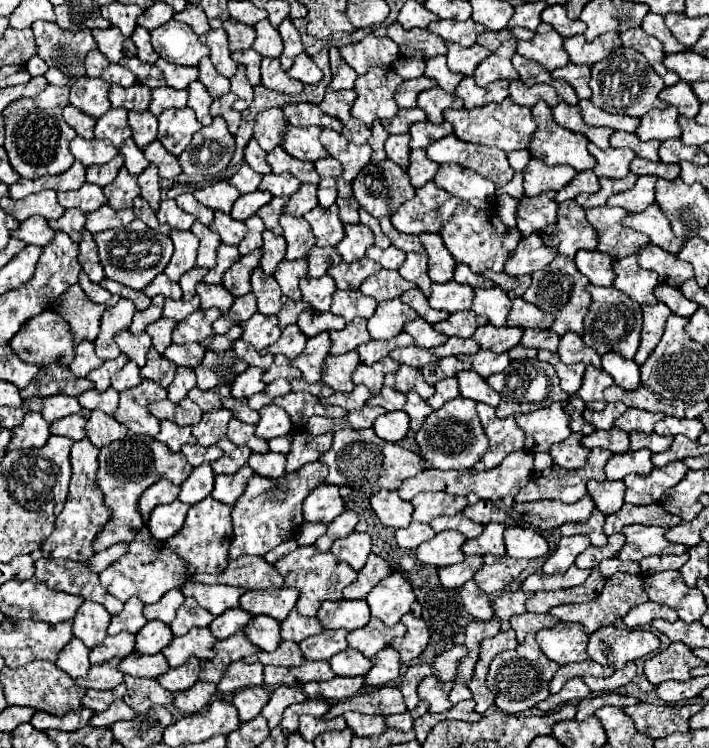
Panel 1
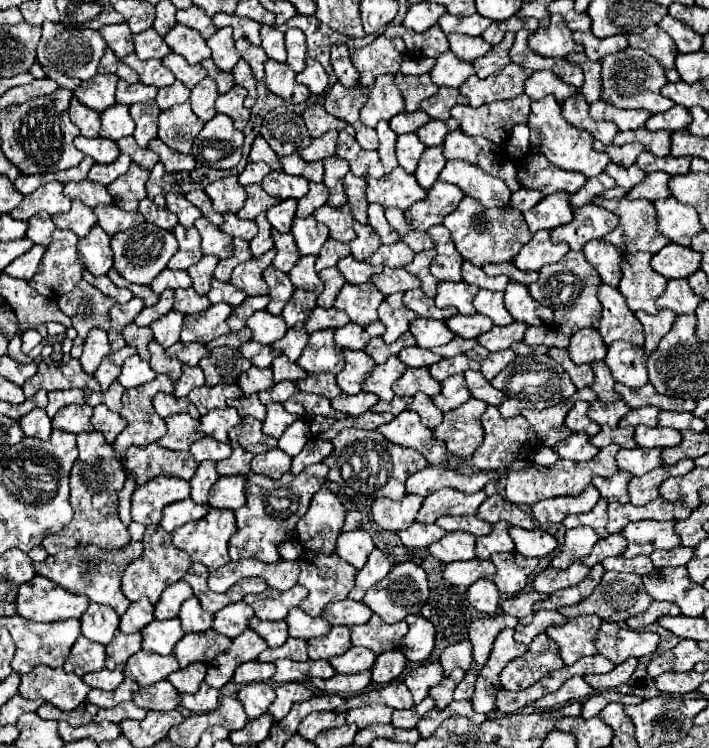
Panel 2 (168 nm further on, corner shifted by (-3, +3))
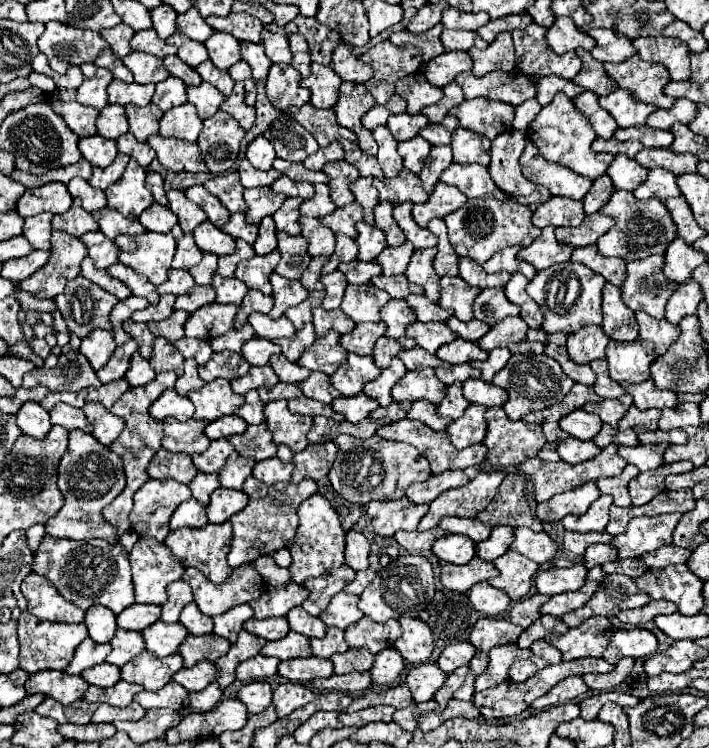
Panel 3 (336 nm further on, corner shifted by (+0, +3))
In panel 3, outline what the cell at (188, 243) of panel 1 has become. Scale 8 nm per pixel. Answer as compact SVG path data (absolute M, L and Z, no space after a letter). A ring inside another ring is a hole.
M175 226L171 230L171 234L177 240L177 252L173 256L171 268L181 268L181 270L189 270L191 266L199 264L199 260L203 258L203 252L195 246L193 242L193 234L185 234L179 226Z

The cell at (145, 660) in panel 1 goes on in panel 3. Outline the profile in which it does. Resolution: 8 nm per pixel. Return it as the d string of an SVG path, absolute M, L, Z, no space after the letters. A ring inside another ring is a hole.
M143 650L139 656L135 656L131 662L127 662L121 668L121 678L125 682L141 684L145 690L159 690L181 668L183 668L183 658L179 654L157 658L155 654Z

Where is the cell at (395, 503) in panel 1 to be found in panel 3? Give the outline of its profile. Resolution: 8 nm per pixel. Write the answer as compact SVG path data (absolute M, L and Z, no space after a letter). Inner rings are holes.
M401 498L391 502L371 502L367 506L367 514L379 536L393 536L397 530L417 530L417 524L427 508L427 504L415 504Z

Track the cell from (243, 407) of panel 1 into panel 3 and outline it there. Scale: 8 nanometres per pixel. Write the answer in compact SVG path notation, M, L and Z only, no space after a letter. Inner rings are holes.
M249 390L245 394L245 402L241 408L235 410L237 416L241 416L247 424L259 424L263 422L263 402L257 396L257 390Z

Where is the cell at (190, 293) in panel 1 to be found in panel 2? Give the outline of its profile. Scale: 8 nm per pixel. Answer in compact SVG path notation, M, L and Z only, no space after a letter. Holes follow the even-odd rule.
M204 256L198 264L190 266L188 268L188 274L192 276L194 280L194 290L198 294L208 294L210 290L210 280L212 280L212 274L214 274L214 268L218 264L218 258L216 256Z

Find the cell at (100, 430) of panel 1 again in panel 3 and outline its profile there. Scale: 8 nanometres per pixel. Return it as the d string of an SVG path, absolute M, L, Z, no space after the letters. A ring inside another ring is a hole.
M85 404L83 410L85 410L87 420L93 424L93 436L101 444L109 446L121 434L121 430L125 426L125 420L117 418L115 414L111 414L101 404Z

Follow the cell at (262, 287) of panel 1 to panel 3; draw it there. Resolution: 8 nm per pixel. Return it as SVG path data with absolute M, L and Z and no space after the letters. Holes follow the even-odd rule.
M271 274L271 286L273 286L273 298L275 306L269 312L269 318L279 318L287 308L301 304L309 292L299 284L299 280L289 280L279 274Z

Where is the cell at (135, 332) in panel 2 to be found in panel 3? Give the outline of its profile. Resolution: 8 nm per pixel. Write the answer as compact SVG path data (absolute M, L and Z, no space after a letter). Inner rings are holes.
M129 318L129 320L123 324L123 328L125 328L125 332L131 334L131 338L139 344L139 354L141 354L143 358L149 358L155 336L149 332L147 324L137 324L137 322L133 322L133 320Z

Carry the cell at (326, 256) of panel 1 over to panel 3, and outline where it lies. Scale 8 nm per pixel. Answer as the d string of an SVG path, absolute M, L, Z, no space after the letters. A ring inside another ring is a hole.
M337 234L335 252L329 256L329 260L327 260L327 264L323 266L321 274L329 274L329 272L337 270L337 266L339 266L341 262L351 262L355 256L357 256L357 244L355 244L355 240L349 238L349 236Z

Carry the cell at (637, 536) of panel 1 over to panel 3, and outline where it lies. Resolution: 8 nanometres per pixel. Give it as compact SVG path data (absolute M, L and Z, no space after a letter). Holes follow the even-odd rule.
M681 514L653 516L653 518L635 518L627 524L627 530L613 538L615 548L619 550L619 558L641 558L643 554L657 550L661 546L673 544L673 530L679 522Z

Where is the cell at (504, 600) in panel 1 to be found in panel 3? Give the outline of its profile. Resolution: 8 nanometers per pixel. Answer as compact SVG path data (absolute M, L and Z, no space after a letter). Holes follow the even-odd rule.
M533 594L533 596L525 596L517 602L511 604L507 616L511 622L519 624L521 628L529 628L541 614L539 614L539 606L545 604L549 600L549 596L543 594Z

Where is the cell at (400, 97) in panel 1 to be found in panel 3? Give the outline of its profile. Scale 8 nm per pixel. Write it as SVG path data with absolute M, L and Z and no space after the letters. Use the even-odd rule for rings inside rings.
M421 72L399 78L395 82L395 94L399 94L401 98L407 100L407 112L409 114L419 114L423 106L435 104L443 96L441 88L429 84L425 74L421 74Z

